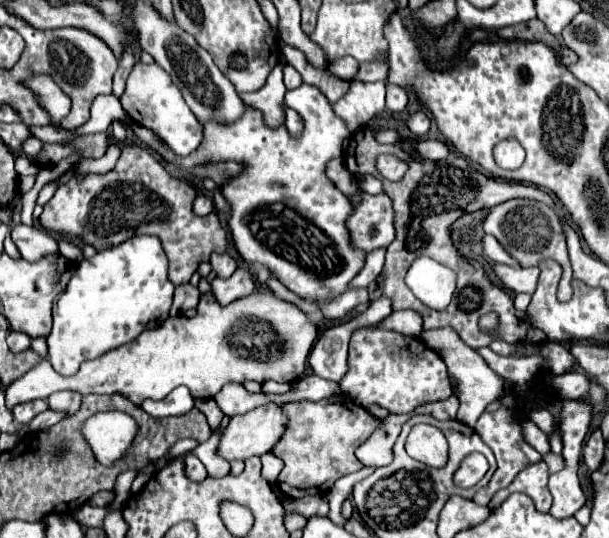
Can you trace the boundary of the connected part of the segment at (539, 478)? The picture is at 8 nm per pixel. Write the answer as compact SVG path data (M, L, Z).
M544 460L528 466L524 472L518 474L518 478L504 490L500 490L492 500L490 500L490 510L498 508L498 504L502 504L502 500L506 500L510 494L514 492L524 492L528 494L538 512L548 512L550 506L552 506L552 496L550 496L550 490L548 490L548 466Z

